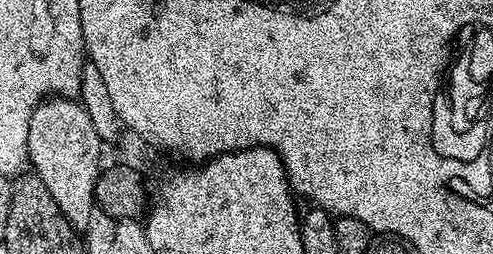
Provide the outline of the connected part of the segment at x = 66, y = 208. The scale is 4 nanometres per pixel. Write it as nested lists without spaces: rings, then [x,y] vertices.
[[[53,96],[33,110],[33,118],[29,120],[27,143],[30,167],[41,178],[41,182],[45,182],[49,194],[53,194],[53,202],[57,202],[59,213],[77,230],[85,230],[89,226],[89,214],[93,214],[95,209],[95,183],[101,171],[99,159],[103,156],[103,148],[105,141],[98,136],[92,119],[78,99]]]

